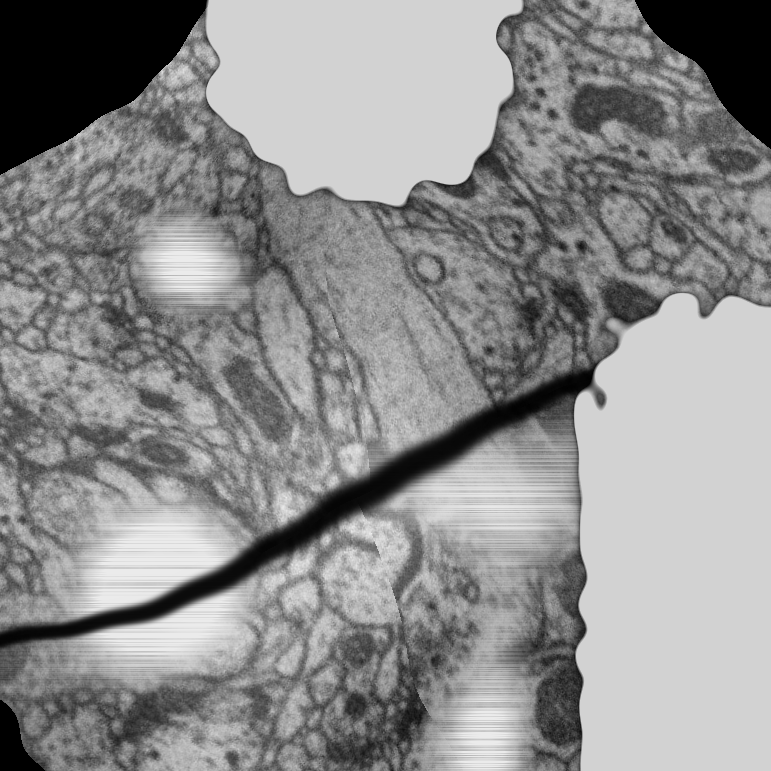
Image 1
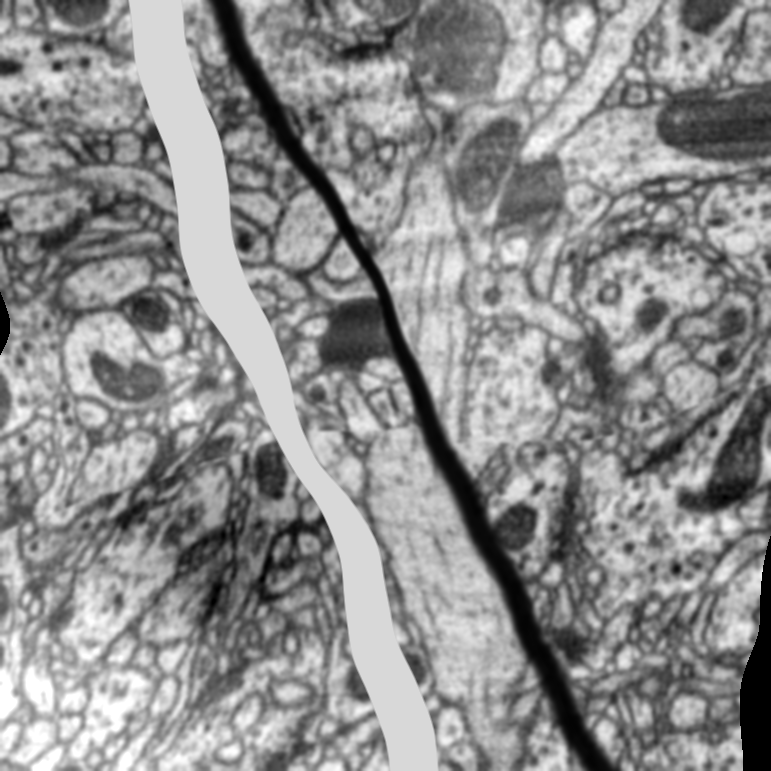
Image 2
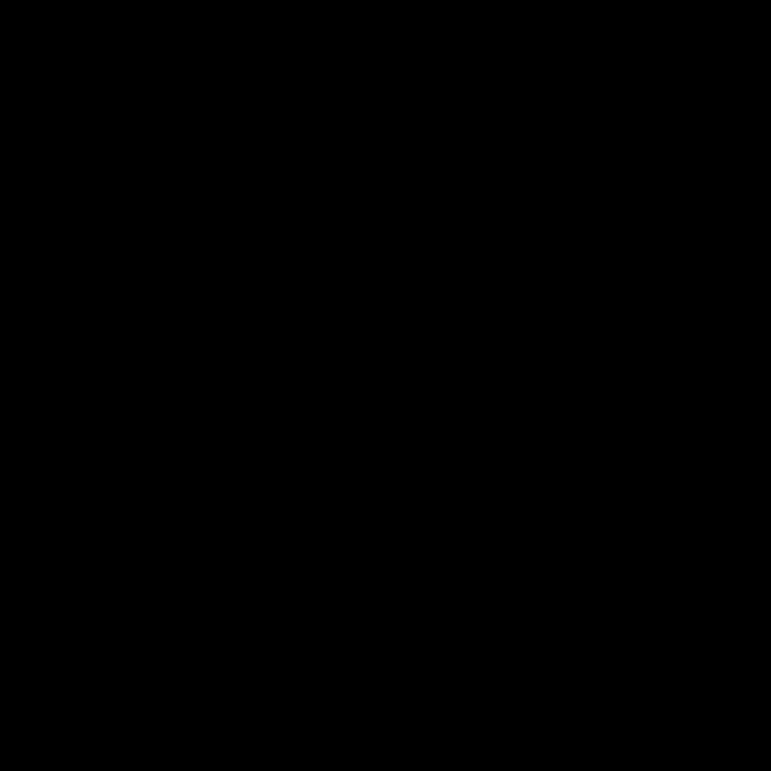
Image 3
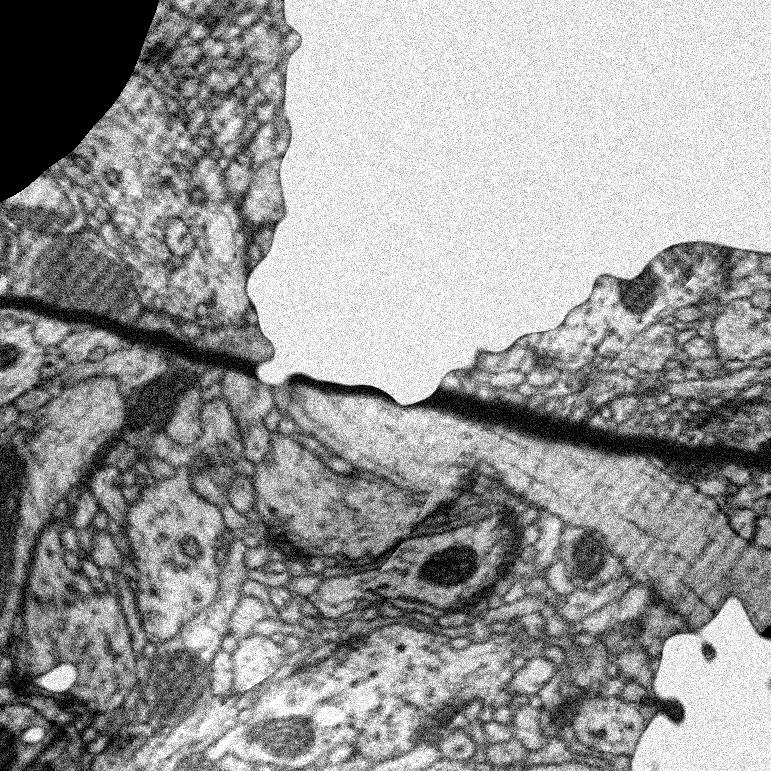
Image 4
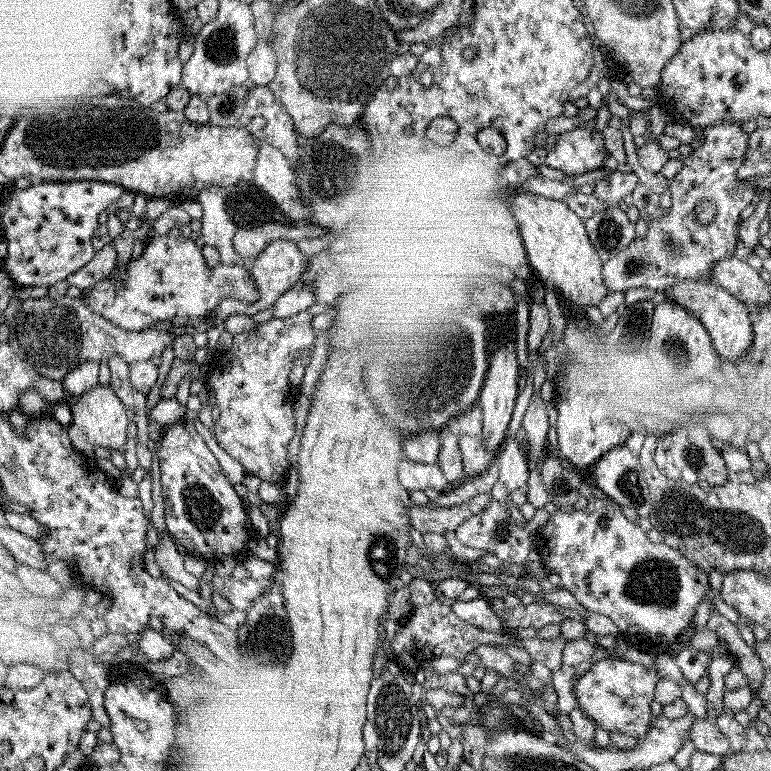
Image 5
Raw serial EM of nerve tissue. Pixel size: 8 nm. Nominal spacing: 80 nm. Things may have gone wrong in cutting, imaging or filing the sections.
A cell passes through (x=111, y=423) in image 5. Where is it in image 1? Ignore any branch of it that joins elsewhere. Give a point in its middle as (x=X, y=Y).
(x=623, y=221)

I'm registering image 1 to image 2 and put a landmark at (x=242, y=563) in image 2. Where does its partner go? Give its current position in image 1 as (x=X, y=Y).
(x=156, y=316)

